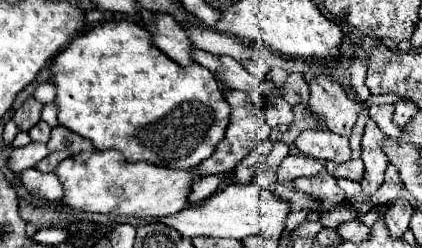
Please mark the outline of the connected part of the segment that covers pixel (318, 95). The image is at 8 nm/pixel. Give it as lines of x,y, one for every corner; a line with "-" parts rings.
314,76
308,80
308,86
310,108
326,116
326,126
332,132
348,136
364,104
354,104
352,100
348,100
344,90
328,76

